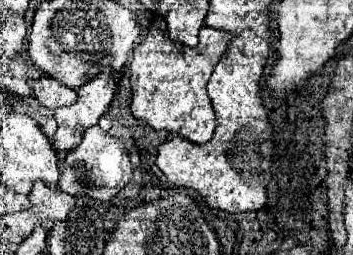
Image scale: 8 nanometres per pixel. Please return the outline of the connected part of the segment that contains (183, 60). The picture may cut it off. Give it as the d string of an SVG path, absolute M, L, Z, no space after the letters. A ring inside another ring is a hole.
M157 17L143 43L137 45L131 61L133 115L141 121L147 121L153 129L179 133L191 143L207 143L213 137L217 125L207 95L207 83L229 43L229 37L231 35L227 31L203 27L199 31L199 45L191 49L171 41L163 17Z

